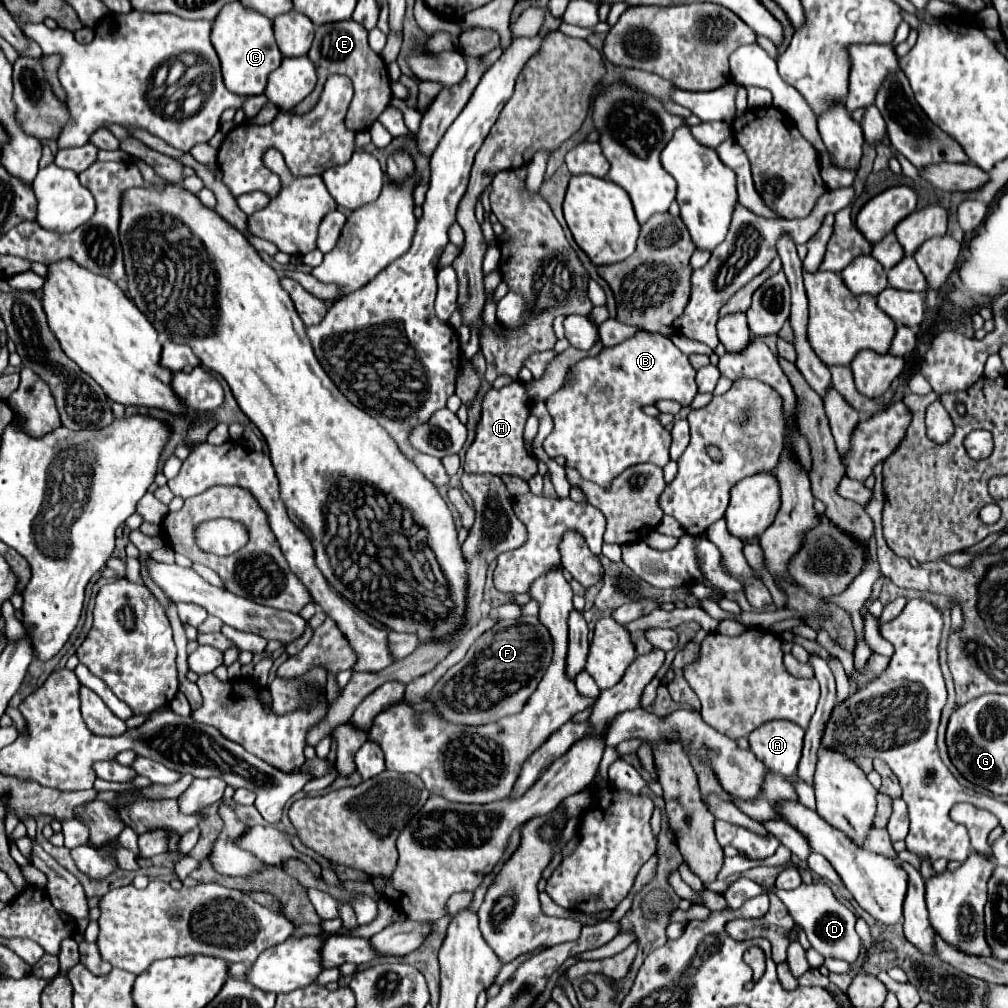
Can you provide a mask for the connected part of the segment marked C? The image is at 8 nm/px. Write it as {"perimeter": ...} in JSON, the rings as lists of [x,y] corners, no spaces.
{"perimeter":[[[233,2],[221,10],[221,14],[213,20],[211,44],[221,60],[223,80],[227,90],[239,96],[257,96],[263,94],[267,86],[267,76],[281,64],[283,56],[273,38],[271,20],[263,14],[245,8],[241,2]]]}

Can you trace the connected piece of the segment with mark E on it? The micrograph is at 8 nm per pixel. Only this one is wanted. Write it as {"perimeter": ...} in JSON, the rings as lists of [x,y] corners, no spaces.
{"perimeter":[[[343,20],[343,22],[331,22],[331,24],[317,26],[315,40],[313,40],[313,46],[311,46],[307,56],[309,56],[309,60],[317,68],[317,86],[315,86],[313,94],[309,94],[303,102],[299,102],[299,106],[289,110],[291,114],[305,114],[305,112],[309,112],[317,104],[319,94],[323,90],[323,84],[325,84],[327,76],[331,76],[331,74],[345,74],[345,76],[351,78],[351,82],[355,86],[355,96],[351,100],[351,106],[349,106],[347,118],[345,118],[345,126],[349,130],[353,130],[353,132],[367,130],[379,118],[379,114],[389,106],[393,94],[391,94],[391,88],[389,88],[387,66],[381,60],[381,56],[375,54],[369,48],[367,32],[357,22]]]}

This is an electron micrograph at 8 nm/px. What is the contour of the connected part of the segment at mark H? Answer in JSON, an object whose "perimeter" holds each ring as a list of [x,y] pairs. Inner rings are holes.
{"perimeter":[[[515,380],[509,386],[499,390],[491,388],[483,398],[483,412],[481,422],[477,424],[477,436],[471,448],[465,454],[465,472],[467,474],[513,474],[523,480],[529,480],[537,472],[537,460],[527,454],[523,442],[523,428],[525,420],[529,418],[531,400],[525,390],[525,384]]]}

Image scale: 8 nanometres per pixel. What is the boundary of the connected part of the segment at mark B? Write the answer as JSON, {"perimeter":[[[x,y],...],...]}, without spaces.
{"perimeter":[[[637,332],[621,344],[601,350],[601,354],[595,358],[583,358],[571,368],[571,374],[571,384],[563,386],[551,396],[549,414],[553,418],[553,430],[543,442],[543,448],[549,456],[565,456],[567,466],[573,466],[583,478],[603,488],[609,486],[609,482],[621,474],[621,470],[633,464],[651,462],[663,468],[669,462],[671,434],[657,422],[657,418],[645,416],[641,410],[645,404],[655,404],[661,398],[689,404],[697,394],[695,370],[689,364],[689,358],[681,354],[681,350],[677,350],[669,338],[661,334]]]}

